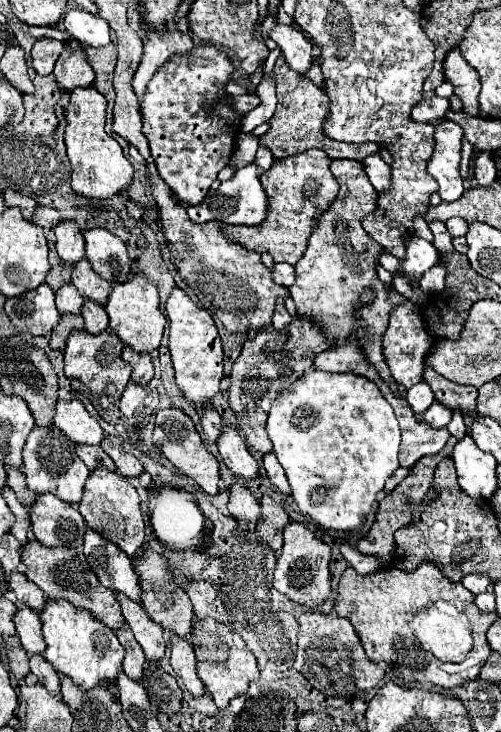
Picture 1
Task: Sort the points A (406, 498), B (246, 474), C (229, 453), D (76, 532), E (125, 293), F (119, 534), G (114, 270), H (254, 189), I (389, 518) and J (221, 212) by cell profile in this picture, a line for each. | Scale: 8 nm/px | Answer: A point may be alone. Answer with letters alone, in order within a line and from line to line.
A I
B C
D
E
F
G
H J

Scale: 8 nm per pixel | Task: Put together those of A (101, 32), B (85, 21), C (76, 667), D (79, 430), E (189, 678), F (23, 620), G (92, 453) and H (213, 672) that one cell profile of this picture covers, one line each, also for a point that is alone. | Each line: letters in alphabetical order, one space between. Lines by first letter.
A B
C
D
E
F
G
H

